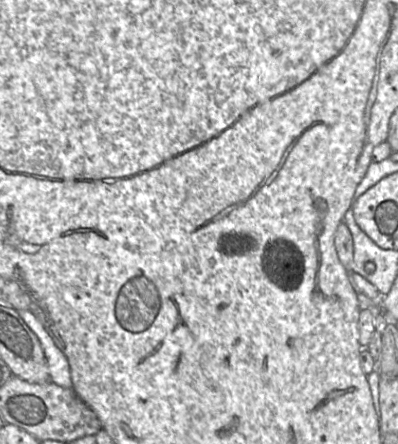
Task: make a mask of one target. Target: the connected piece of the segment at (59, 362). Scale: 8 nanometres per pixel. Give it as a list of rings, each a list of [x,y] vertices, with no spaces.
[[[29,310],[16,311],[41,343],[49,369],[50,381],[61,387],[73,389],[70,365],[66,356],[55,345],[43,325]]]

